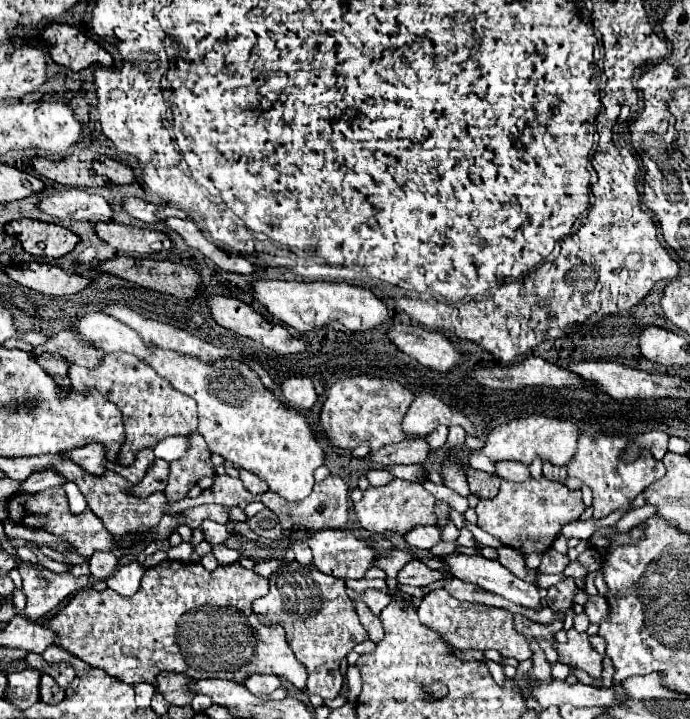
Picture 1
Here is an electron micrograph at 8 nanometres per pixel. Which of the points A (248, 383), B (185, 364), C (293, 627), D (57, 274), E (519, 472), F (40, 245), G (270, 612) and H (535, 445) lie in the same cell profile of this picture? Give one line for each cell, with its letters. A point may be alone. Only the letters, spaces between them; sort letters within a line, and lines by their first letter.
A B
C G
D
E
F
H

